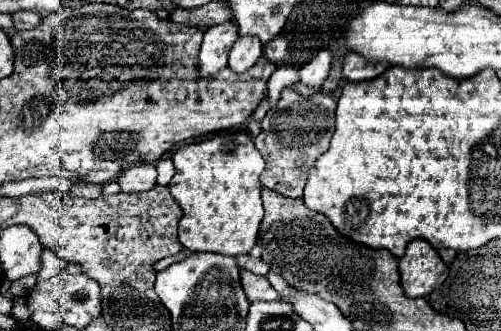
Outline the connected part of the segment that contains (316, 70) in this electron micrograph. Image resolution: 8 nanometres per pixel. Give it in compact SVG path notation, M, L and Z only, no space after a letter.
M321 49L305 67L301 67L301 71L299 71L301 83L311 85L311 87L321 87L329 75L331 61L333 61L333 57L331 57L329 49Z

